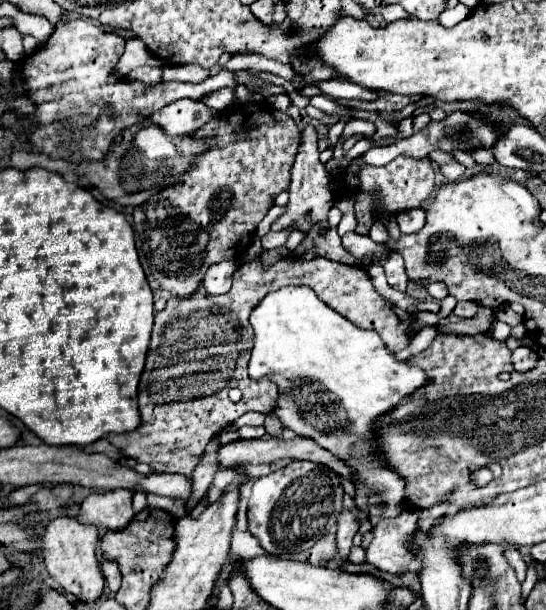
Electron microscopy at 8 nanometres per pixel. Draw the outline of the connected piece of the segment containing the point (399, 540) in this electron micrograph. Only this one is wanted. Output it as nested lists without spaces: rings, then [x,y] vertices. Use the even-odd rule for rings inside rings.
[[[407,508],[397,518],[381,520],[379,524],[375,524],[373,540],[365,550],[367,562],[381,572],[405,572],[415,562],[415,556],[407,550],[407,540],[409,534],[415,532],[417,520],[417,510]]]

